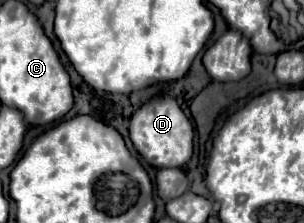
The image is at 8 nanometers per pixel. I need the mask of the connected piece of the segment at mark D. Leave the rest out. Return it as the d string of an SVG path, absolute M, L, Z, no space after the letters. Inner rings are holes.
M173 96L151 98L129 118L129 136L135 150L153 168L179 168L191 158L193 126Z

